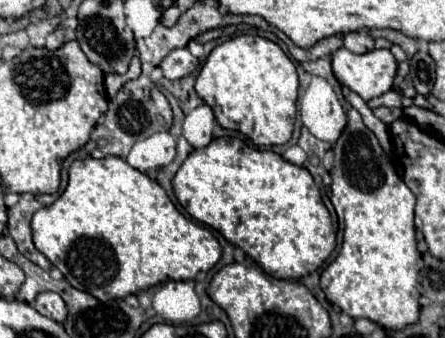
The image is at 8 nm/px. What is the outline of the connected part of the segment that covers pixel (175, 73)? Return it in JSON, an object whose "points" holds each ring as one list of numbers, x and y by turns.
{"points":[[177,48,167,54,167,58,161,62,161,68,165,78,177,80,191,74,197,68,197,64,199,64,197,58,187,48]]}

